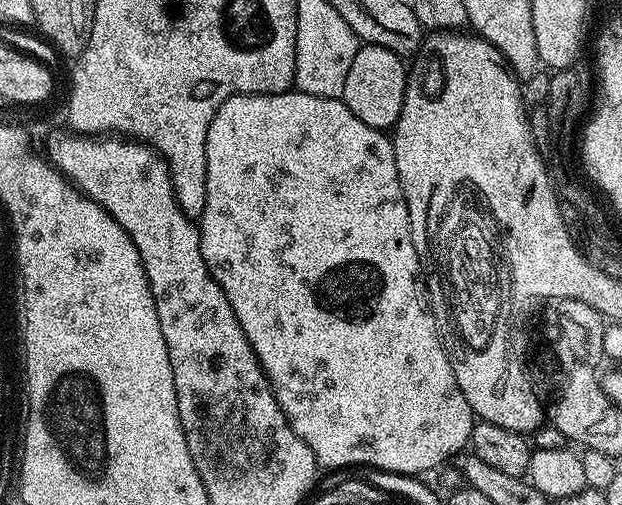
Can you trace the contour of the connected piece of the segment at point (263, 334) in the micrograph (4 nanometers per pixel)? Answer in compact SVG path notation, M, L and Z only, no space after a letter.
M298 90L270 94L240 94L230 96L217 110L217 114L209 126L209 134L205 138L205 162L207 163L205 210L197 218L197 227L201 238L201 254L205 258L205 266L209 266L209 274L213 274L217 286L221 286L221 290L225 290L225 298L229 298L229 306L233 306L233 314L237 314L237 322L241 324L245 338L249 338L249 346L253 346L265 374L271 379L271 389L275 391L277 402L287 416L287 423L291 425L297 438L301 438L301 442L305 442L305 446L309 446L309 450L313 450L316 465L323 467L324 464L324 469L327 470L347 470L351 468L350 464L355 464L354 466L366 466L369 469L397 472L401 476L415 476L423 474L419 472L429 471L430 468L436 467L435 469L438 469L440 466L446 465L452 458L460 455L470 445L471 432L475 429L477 417L471 411L469 402L465 402L465 394L461 394L461 390L457 386L456 365L451 364L446 350L443 349L442 338L435 333L435 316L431 313L431 301L433 300L427 290L427 281L424 279L423 260L421 255L419 256L418 250L415 249L418 248L417 242L411 237L409 210L405 206L405 194L401 190L401 182L397 174L395 145L392 137L386 131L373 126L365 126L365 122L361 122L361 118L357 118L357 114L353 114L353 110L349 110L342 99L317 98L313 94L305 94Z

